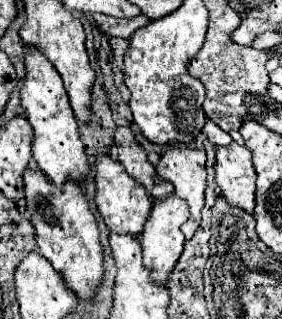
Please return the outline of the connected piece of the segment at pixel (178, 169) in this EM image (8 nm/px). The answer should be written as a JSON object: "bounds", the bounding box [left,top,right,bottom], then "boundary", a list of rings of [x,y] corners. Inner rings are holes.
{"bounds":[156,148,206,240],"boundary":[[[178,148],[164,152],[156,166],[156,174],[162,180],[174,184],[174,194],[188,202],[190,206],[190,220],[184,224],[182,232],[186,240],[194,236],[200,226],[200,210],[204,206],[204,190],[206,190],[206,154],[204,150],[190,150]]]}

